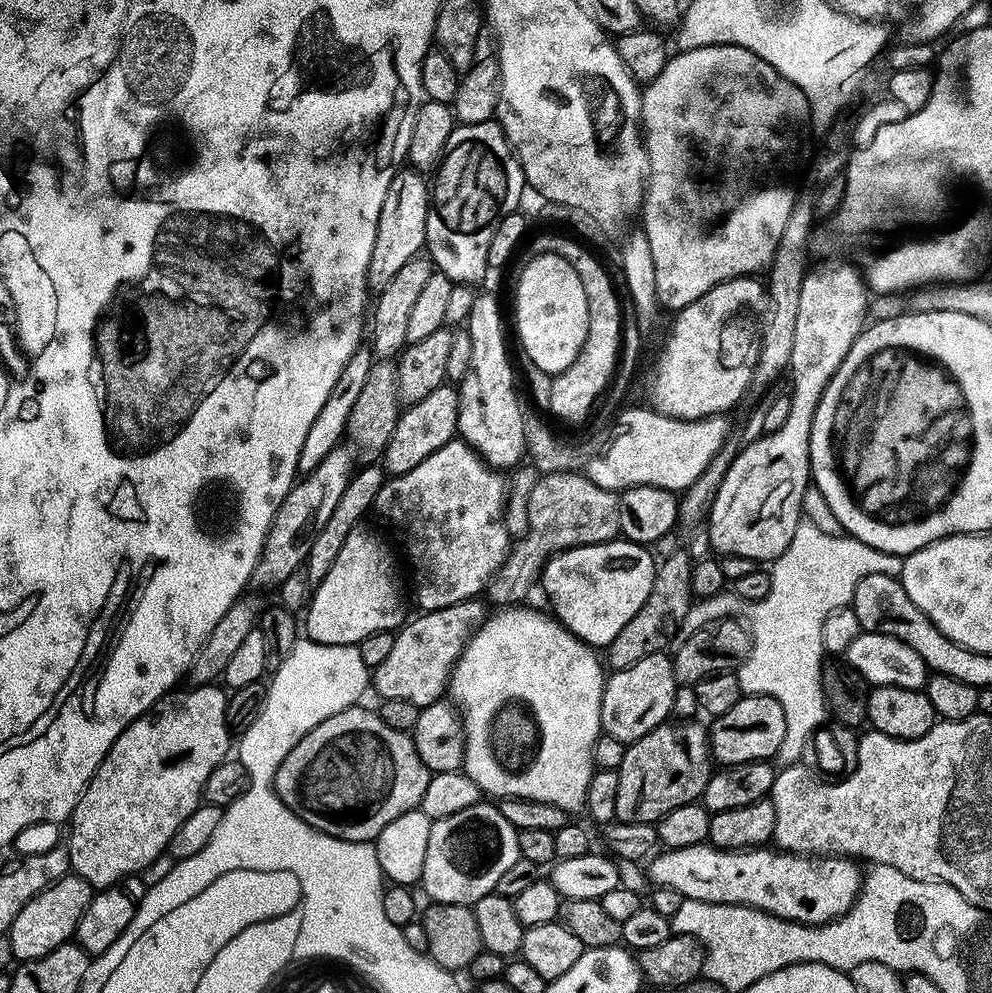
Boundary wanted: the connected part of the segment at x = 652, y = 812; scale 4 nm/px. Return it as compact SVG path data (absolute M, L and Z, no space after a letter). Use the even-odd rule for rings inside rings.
M659 724L650 734L627 745L625 758L618 769L619 822L655 824L678 806L697 803L714 771L708 747L708 728L700 724Z

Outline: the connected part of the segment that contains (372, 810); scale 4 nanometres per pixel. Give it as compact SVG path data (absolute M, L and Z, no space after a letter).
M353 706L342 710L338 714L334 714L330 718L326 718L326 722L318 722L318 726L314 726L314 730L310 730L299 742L294 746L294 750L290 750L290 754L286 754L286 758L282 762L282 766L278 766L276 771L276 779L274 787L278 798L290 809L295 816L302 818L302 822L306 822L308 827L317 828L320 832L324 832L328 836L333 836L339 840L349 840L350 842L362 842L363 844L375 841L377 836L382 834L382 830L394 822L396 818L401 818L408 811L419 809L422 802L422 794L426 794L426 786L430 782L433 773L423 764L422 759L418 756L418 750L415 749L413 737L406 731L399 732L396 728L391 728L386 721L380 716L375 716L372 712L367 712L361 706Z

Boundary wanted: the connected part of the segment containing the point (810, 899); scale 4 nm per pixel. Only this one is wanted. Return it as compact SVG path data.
M705 842L681 848L664 848L657 851L647 864L648 876L653 885L670 886L670 890L678 890L678 894L682 894L685 900L711 904L744 904L747 908L757 908L771 916L793 920L796 924L828 924L831 920L844 916L860 895L862 883L862 868L860 872L861 865L855 859L847 856L785 852L775 846L741 848L739 852L727 852Z

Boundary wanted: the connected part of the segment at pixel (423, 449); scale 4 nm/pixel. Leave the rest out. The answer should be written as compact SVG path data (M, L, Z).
M441 386L438 390L430 390L422 402L414 402L407 405L401 411L398 422L394 426L394 434L390 436L390 442L386 446L382 457L382 467L385 473L392 476L401 476L418 462L426 462L434 450L442 450L446 442L457 439L458 414L459 414L459 391L452 386Z

